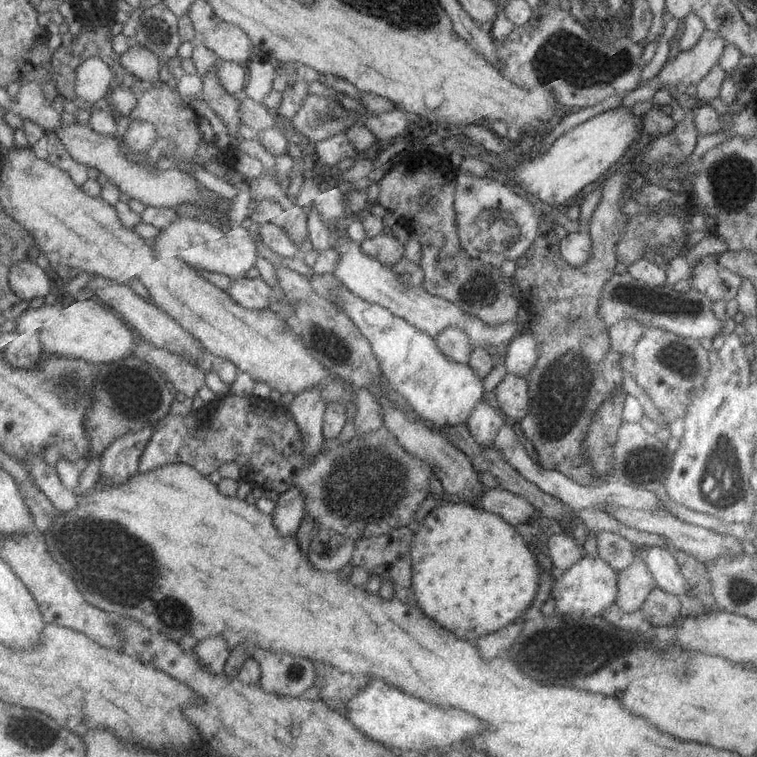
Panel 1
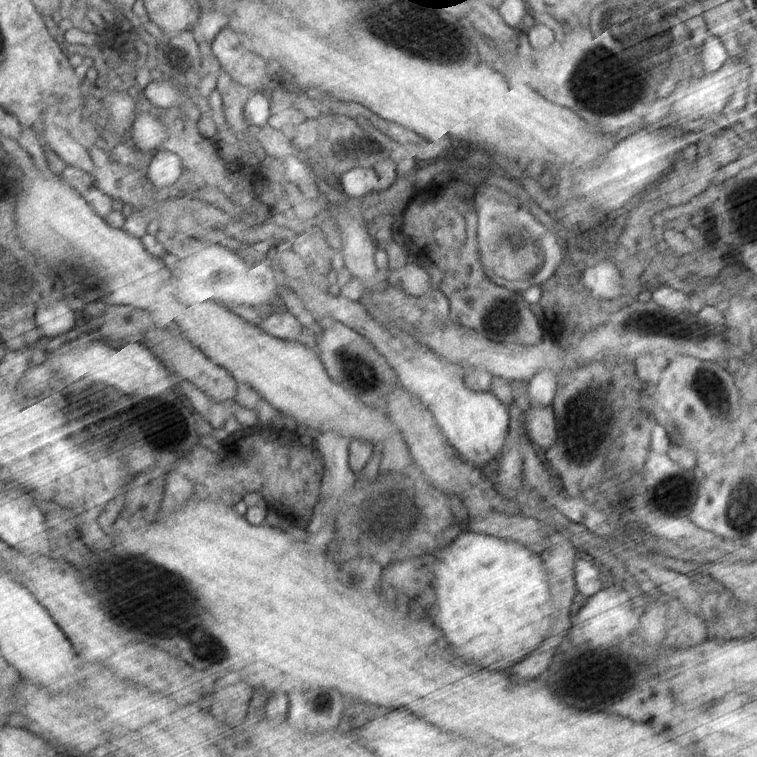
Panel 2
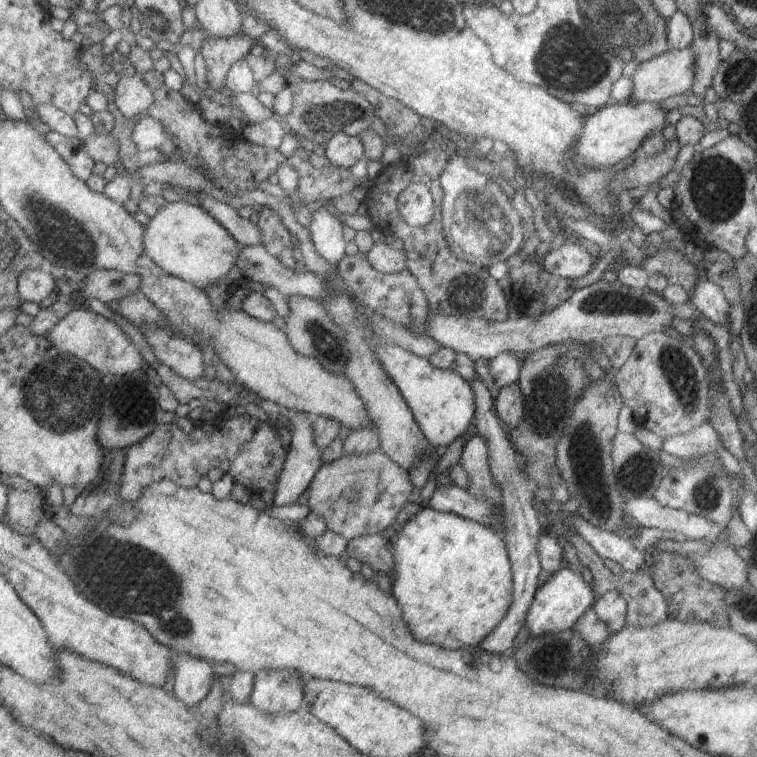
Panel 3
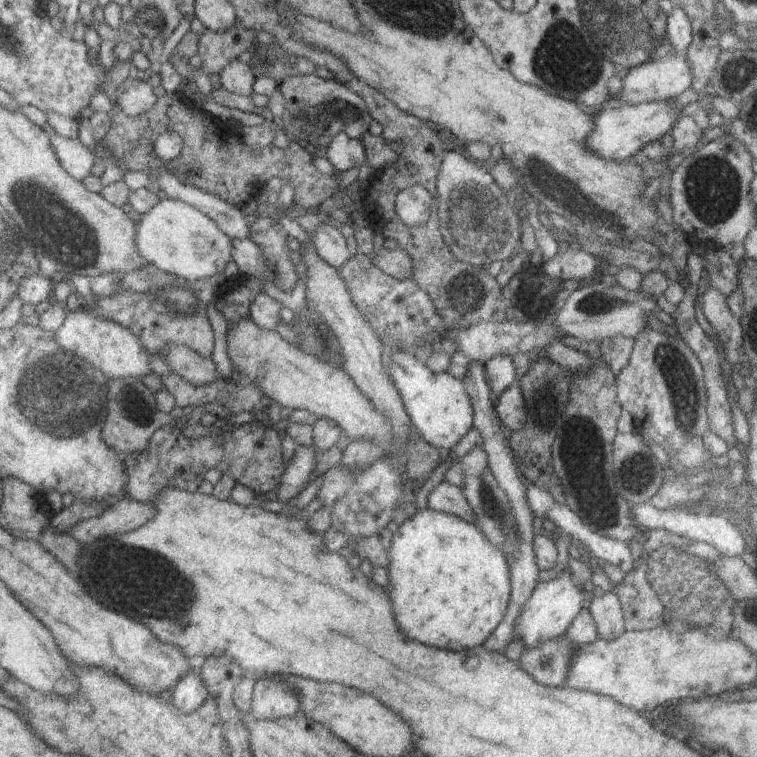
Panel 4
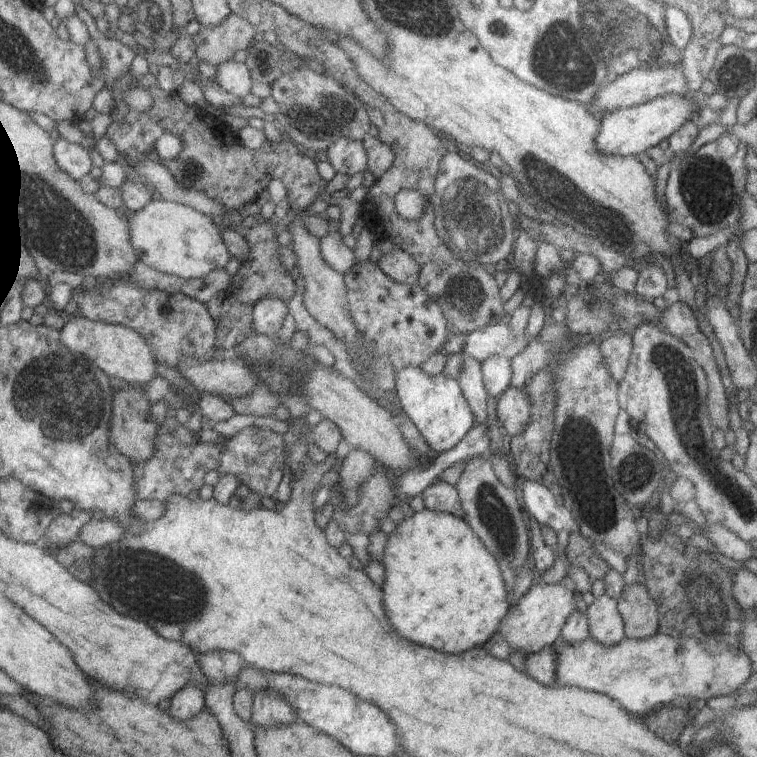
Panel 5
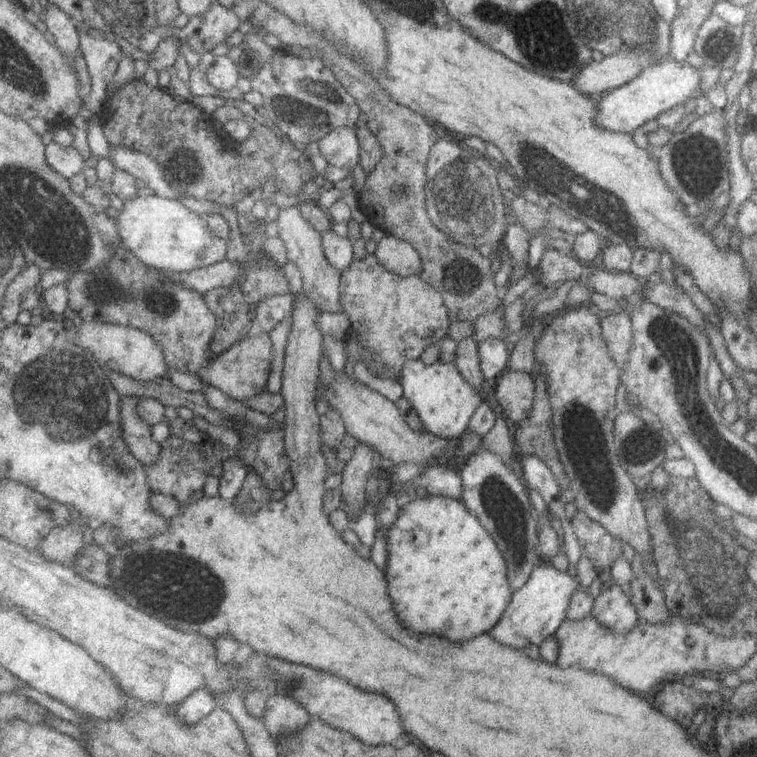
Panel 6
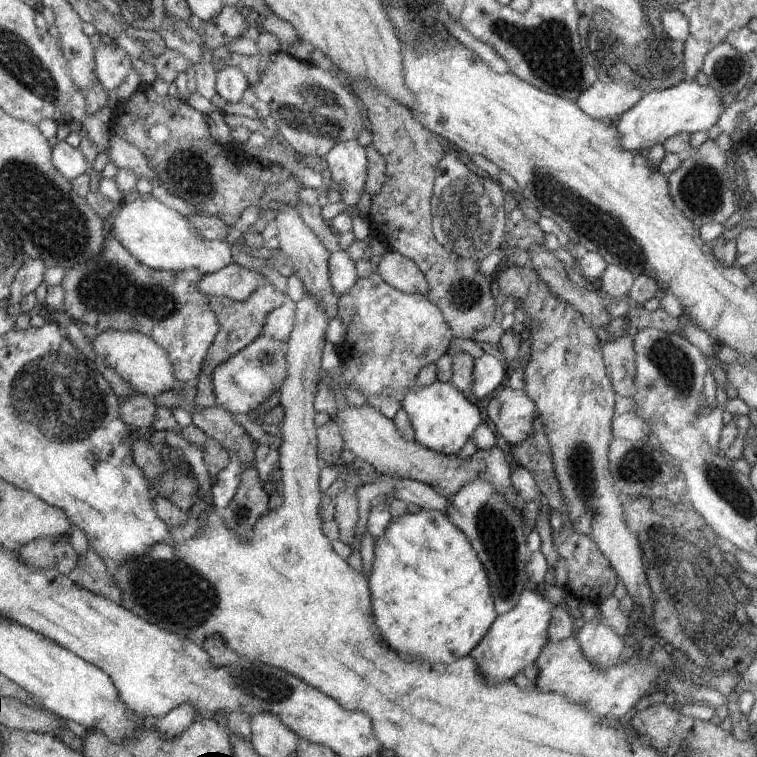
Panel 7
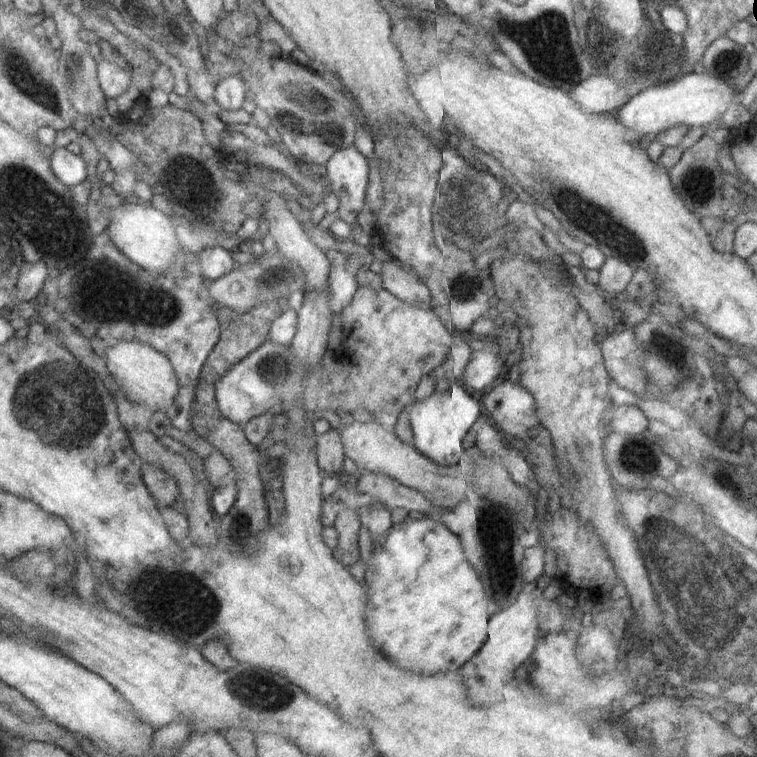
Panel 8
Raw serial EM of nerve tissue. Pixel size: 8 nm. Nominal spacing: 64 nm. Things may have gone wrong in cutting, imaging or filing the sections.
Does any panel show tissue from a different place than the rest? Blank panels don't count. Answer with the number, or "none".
none

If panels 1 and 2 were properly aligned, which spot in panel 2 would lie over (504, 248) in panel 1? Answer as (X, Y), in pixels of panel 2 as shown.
(529, 275)

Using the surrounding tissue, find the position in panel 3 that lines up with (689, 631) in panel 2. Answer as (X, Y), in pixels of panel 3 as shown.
(653, 609)

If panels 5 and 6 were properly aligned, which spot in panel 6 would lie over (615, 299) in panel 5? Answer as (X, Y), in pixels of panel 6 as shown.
(613, 277)

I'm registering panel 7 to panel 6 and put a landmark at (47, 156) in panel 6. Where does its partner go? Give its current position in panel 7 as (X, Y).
(54, 156)

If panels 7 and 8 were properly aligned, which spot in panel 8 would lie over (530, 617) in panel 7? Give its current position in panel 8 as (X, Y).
(529, 610)

